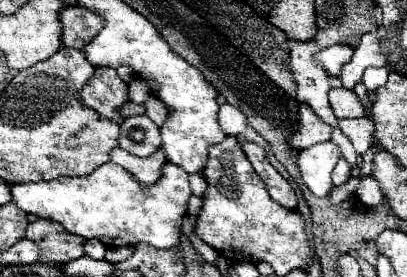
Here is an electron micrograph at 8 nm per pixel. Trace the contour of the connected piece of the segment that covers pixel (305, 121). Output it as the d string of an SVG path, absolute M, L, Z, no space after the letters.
M300 104L300 124L296 128L296 132L292 132L286 140L294 150L304 150L310 148L314 144L326 142L330 140L332 128L322 122L306 104Z

